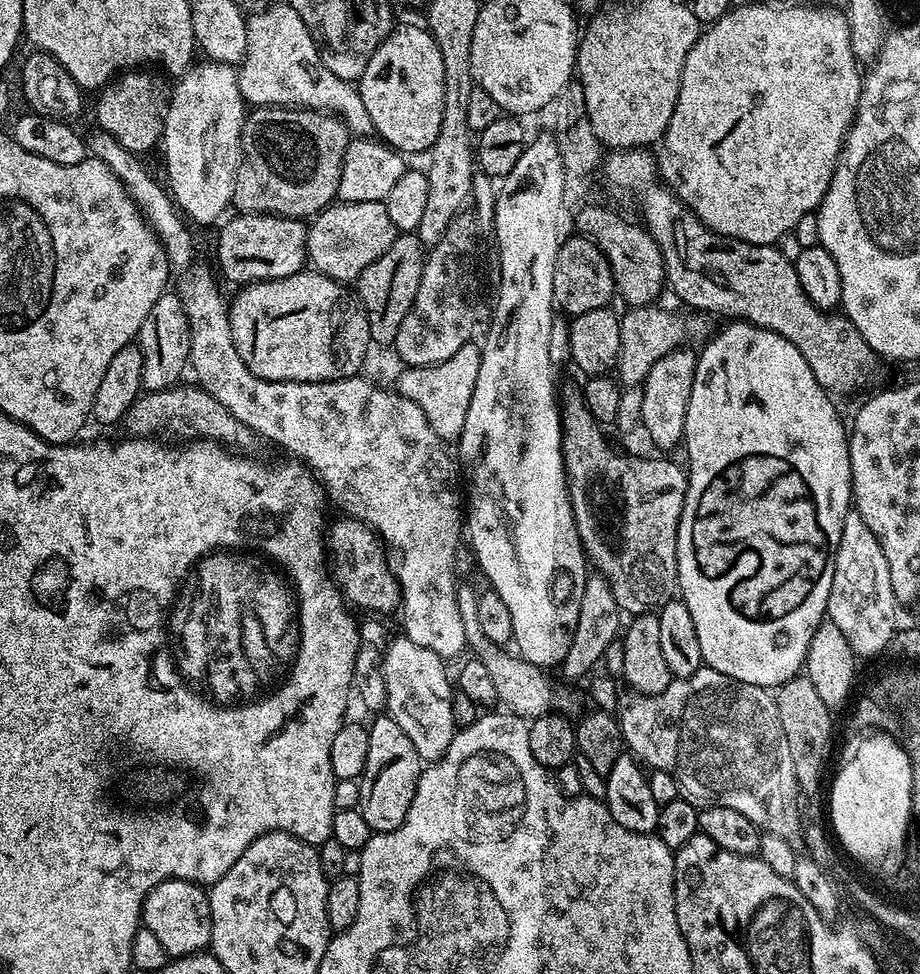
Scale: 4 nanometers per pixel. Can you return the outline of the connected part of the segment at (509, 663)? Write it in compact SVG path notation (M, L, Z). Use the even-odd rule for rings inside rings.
M459 583L456 587L456 601L458 602L458 614L461 615L462 628L466 633L466 646L475 659L480 660L483 666L489 671L490 678L493 679L493 685L497 701L516 716L527 720L536 719L539 716L545 716L553 708L562 710L568 705L570 700L566 693L552 686L549 676L543 669L536 664L530 663L524 657L506 652L497 641L487 639L482 634L478 621L478 602L479 593L474 590L470 584Z

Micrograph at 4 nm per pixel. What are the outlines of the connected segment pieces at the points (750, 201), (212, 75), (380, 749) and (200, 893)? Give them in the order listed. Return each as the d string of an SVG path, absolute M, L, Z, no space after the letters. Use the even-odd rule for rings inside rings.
M737 3L722 18L707 25L694 42L680 79L678 102L674 114L670 114L664 139L659 141L658 171L660 179L668 189L710 230L751 244L775 245L791 228L796 228L800 220L813 215L819 209L822 198L832 181L848 127L856 119L856 107L860 97L862 68L858 63L848 29L848 18L836 8L779 8L776 4Z
M193 63L175 81L162 137L170 195L193 225L212 224L230 208L240 160L244 157L242 130L246 101L240 93L237 69L230 64L203 63Z
M380 714L367 725L370 751L366 753L366 766L360 775L360 806L362 818L373 834L398 830L406 822L406 810L414 802L414 790L422 771L422 761L414 742L406 738L402 726L387 714Z
M167 880L150 890L150 894L144 900L143 927L150 930L162 942L162 946L168 952L169 957L195 956L197 952L205 951L212 942L212 919L210 918L210 902L208 892L199 884L193 884L190 880Z

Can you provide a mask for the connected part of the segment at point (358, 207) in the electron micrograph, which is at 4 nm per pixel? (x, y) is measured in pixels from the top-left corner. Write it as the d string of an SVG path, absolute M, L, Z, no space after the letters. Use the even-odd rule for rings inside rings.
M384 201L333 202L322 212L317 212L307 225L308 260L315 271L331 280L355 282L391 244L396 241L397 230L386 214Z

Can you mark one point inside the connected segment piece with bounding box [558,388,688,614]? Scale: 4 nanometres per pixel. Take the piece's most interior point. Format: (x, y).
(627, 509)

